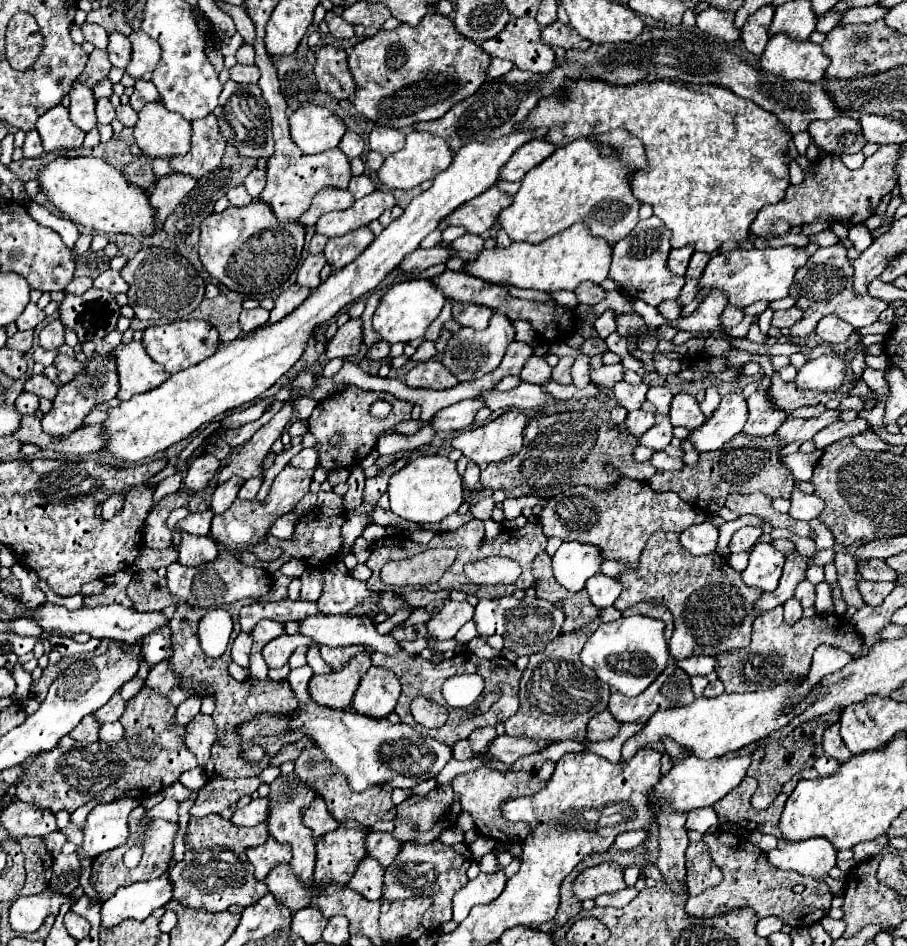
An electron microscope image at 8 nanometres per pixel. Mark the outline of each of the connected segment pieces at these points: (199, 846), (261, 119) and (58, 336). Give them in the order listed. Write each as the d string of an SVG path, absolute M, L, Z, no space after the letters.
M220 814L190 820L184 860L176 862L172 868L166 870L174 886L172 898L178 900L182 906L206 912L224 912L232 904L240 904L244 908L252 906L268 894L266 884L254 878L254 868L246 858L246 848L266 842L266 824L244 828L230 822L232 820L224 820Z
M228 80L220 94L220 104L214 110L214 116L218 118L220 134L224 136L224 140L236 146L238 152L242 152L242 156L268 158L270 152L274 152L274 140L270 132L270 110L264 102L258 84L238 84Z
M54 320L48 326L44 326L38 334L38 342L46 350L58 350L64 344L64 326L62 326L62 322Z

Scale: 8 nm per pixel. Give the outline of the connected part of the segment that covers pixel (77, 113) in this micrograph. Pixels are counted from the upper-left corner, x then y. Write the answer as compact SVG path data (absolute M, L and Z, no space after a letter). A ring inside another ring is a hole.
M76 80L70 88L70 118L84 132L98 126L94 106L96 106L96 100L92 96L92 90L86 84Z

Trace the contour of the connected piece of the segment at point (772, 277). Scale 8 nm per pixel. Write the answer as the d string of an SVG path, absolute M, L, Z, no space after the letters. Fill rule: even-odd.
M782 246L782 248L766 248L766 250L742 250L736 248L732 254L714 256L708 266L704 268L700 280L698 280L698 302L704 302L706 296L714 290L726 292L728 304L746 308L758 300L778 300L788 296L788 286L792 284L794 272L798 266L806 262L804 250L798 250L794 246Z

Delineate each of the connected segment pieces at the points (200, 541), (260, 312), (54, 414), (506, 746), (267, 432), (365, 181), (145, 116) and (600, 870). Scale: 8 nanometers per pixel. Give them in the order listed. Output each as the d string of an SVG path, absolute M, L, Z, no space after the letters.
M180 532L180 558L178 562L186 566L198 566L202 562L214 560L218 554L218 546L210 536L194 536L188 532Z
M260 306L254 308L254 310L244 310L240 314L240 326L242 326L244 332L252 332L252 330L264 326L266 320L268 320L268 310L264 310Z
M94 354L90 362L86 362L86 372L80 372L72 382L64 384L56 398L52 400L50 412L42 416L42 428L50 436L60 436L66 432L72 432L74 428L80 428L84 416L96 406L112 400L118 392L118 376L114 376L114 364L110 364L110 356L98 356Z
M498 736L496 740L492 740L492 744L488 746L486 754L480 756L490 756L496 760L502 760L506 764L516 762L520 756L532 754L532 752L540 752L542 748L546 748L548 744L534 744L534 740L526 740L526 738L512 738L512 736Z
M288 400L288 404L274 414L274 418L264 424L240 450L238 454L230 460L230 464L226 464L220 474L218 474L218 484L226 482L230 476L240 476L244 480L254 478L260 474L262 470L262 460L266 456L266 452L272 448L272 444L280 438L280 432L284 430L284 426L288 424L288 420L292 418L292 400Z
M356 176L356 178L352 178L350 184L348 184L348 190L352 192L354 198L362 198L362 196L370 194L374 188L376 188L376 184L374 184L368 176Z
M150 102L138 112L134 140L150 158L170 158L190 150L192 126L176 112L168 112L162 102Z
M610 862L586 868L572 882L572 892L578 900L586 900L586 898L594 900L600 894L612 894L622 888L626 888L622 878L622 868Z

